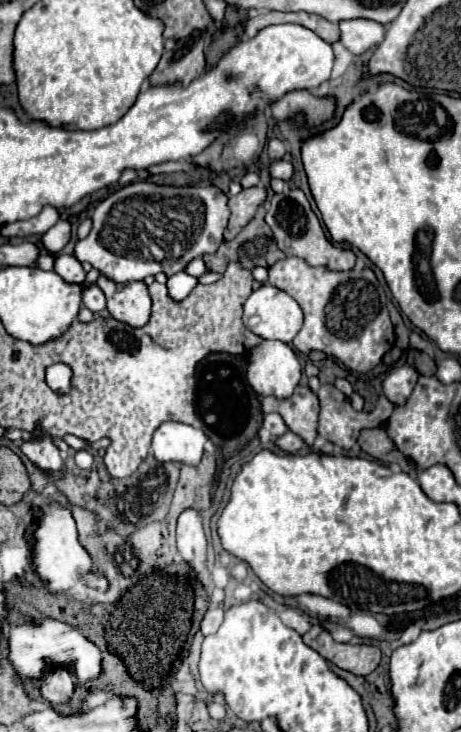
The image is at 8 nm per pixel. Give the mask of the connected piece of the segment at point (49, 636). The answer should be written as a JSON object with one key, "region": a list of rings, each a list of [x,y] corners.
{"region":[[[45,620],[41,626],[33,626],[33,624],[25,624],[19,628],[13,628],[11,634],[11,662],[15,664],[19,676],[25,678],[39,678],[45,670],[45,666],[55,666],[55,664],[67,664],[67,666],[75,666],[75,672],[79,676],[79,684],[83,684],[87,678],[95,676],[99,672],[99,662],[101,656],[97,652],[97,646],[89,644],[85,640],[85,636],[65,624],[65,622],[57,622],[57,620]]]}

